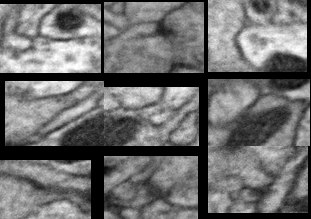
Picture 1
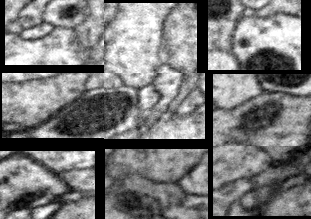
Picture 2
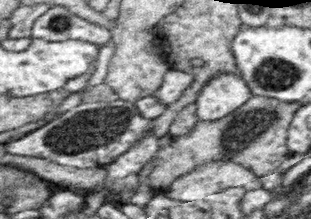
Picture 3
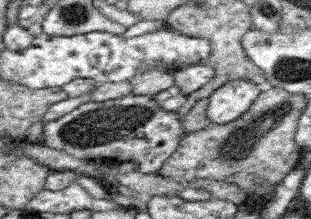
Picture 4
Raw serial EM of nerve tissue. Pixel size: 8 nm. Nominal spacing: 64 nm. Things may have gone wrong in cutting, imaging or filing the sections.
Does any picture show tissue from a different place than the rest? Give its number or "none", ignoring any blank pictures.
none

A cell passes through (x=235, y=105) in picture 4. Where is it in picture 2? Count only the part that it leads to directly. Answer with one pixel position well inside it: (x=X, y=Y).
(x=234, y=81)

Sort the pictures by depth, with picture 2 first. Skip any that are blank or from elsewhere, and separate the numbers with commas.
2, 3, 1, 4

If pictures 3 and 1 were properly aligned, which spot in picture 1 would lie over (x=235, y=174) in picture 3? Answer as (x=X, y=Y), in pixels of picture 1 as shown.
(x=241, y=162)

